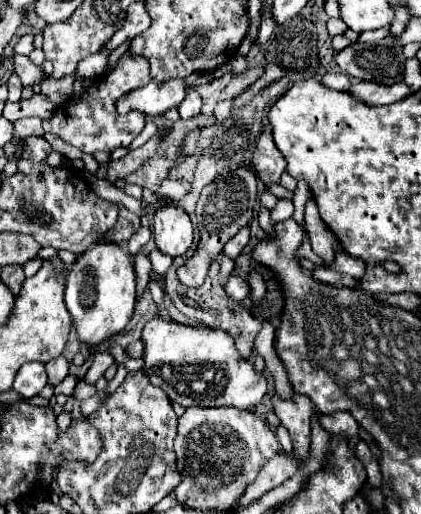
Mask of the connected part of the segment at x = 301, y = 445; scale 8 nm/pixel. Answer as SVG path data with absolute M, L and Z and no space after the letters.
M292 392L290 398L280 398L278 394L274 394L272 406L282 426L288 428L294 444L294 454L298 454L298 460L302 462L308 456L310 422L312 422L312 414L316 412L314 404L310 402L310 398L306 398L306 394Z

